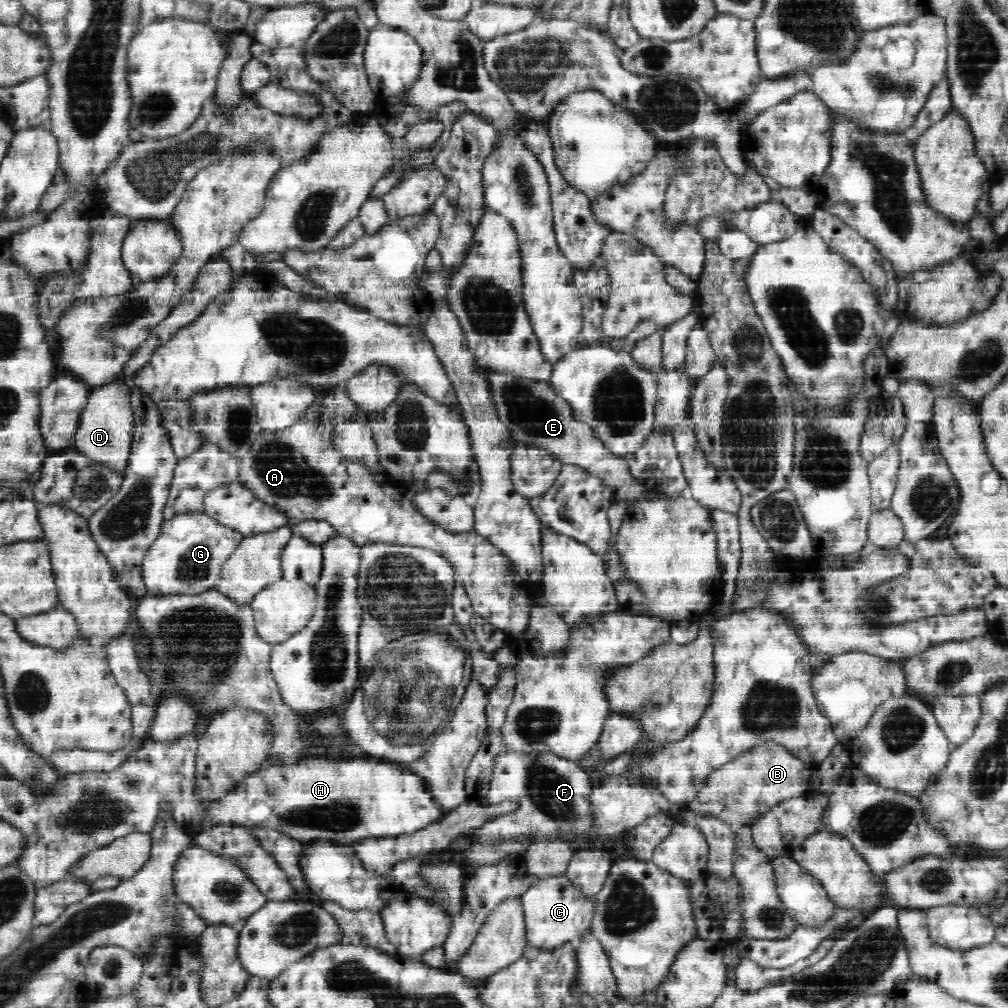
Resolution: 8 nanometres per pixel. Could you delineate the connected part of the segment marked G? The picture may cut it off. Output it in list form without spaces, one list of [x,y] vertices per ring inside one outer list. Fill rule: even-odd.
[[[179,513],[164,520],[158,538],[150,545],[142,561],[142,580],[147,594],[194,595],[214,589],[220,580],[223,564],[244,537],[237,529],[218,524],[205,513]]]

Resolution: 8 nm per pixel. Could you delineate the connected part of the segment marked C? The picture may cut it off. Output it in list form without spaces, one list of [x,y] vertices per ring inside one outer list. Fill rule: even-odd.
[[[566,874],[536,880],[521,896],[527,944],[533,945],[534,948],[554,949],[566,944],[567,941],[577,942],[578,936],[588,935],[597,907],[597,898],[585,895]]]

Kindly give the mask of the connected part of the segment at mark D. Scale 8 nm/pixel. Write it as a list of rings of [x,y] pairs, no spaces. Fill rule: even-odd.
[[[122,381],[93,388],[83,409],[72,449],[112,470],[124,472],[131,453],[134,414],[131,388]]]

